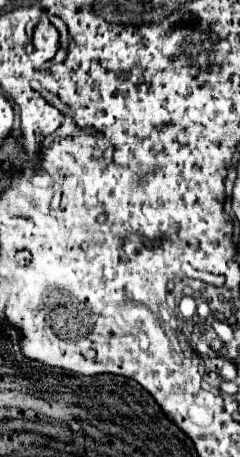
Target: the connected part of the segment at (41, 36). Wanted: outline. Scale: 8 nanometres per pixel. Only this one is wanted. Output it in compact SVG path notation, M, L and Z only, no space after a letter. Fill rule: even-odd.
M47 17L39 19L39 25L37 25L35 29L37 29L37 33L31 37L33 51L29 51L29 53L33 55L33 65L35 65L35 69L39 69L47 59L51 59L51 57L55 55L57 45L59 45L59 41L57 41L57 39L59 39L59 33L57 33L57 29L49 23ZM43 47L47 47L47 51L51 51L51 53L39 55L39 53L43 53L43 51L41 51Z

